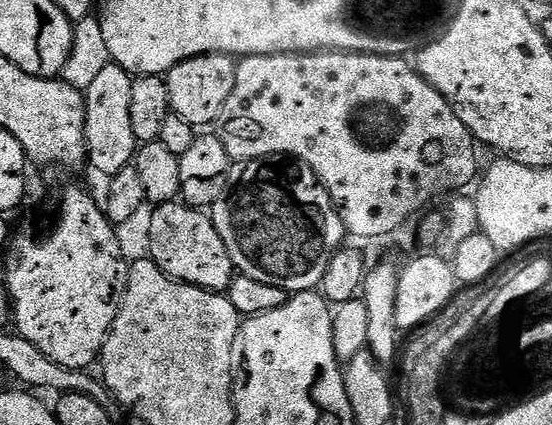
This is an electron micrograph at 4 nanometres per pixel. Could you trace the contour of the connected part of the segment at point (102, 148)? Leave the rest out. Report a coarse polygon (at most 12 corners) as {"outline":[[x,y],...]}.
{"outline":[[109,64],[84,91],[86,158],[113,176],[133,163],[132,84]]}

